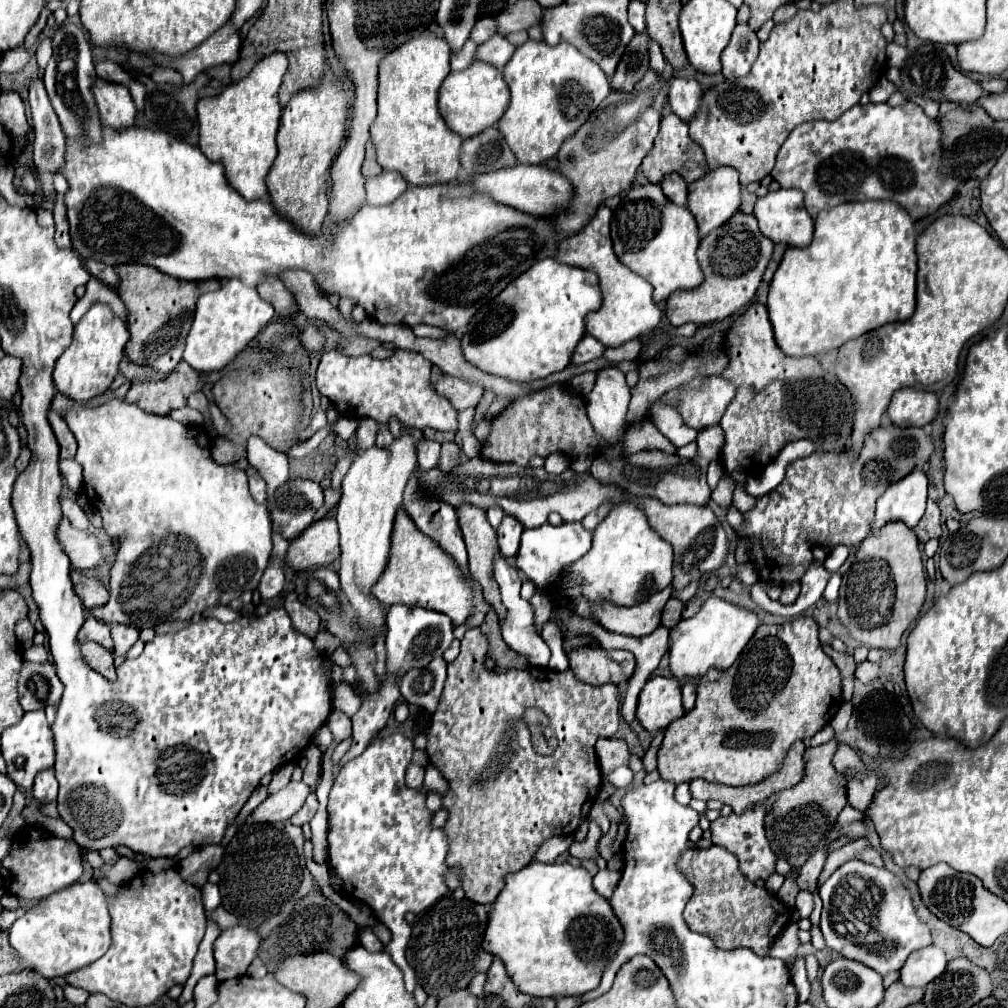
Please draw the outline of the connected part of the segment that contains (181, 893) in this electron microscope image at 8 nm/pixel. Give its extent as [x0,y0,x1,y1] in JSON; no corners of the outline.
[66,868,206,1006]

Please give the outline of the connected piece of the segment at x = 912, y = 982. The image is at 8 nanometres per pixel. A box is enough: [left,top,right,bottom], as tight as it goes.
[900,946,946,988]

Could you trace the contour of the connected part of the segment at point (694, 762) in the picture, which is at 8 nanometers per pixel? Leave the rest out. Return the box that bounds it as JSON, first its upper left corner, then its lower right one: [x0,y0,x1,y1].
[658,616,842,786]

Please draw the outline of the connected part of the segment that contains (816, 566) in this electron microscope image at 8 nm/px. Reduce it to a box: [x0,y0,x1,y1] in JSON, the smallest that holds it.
[752,560,830,616]

